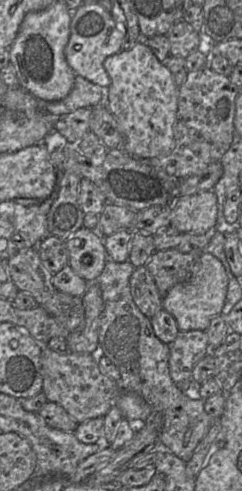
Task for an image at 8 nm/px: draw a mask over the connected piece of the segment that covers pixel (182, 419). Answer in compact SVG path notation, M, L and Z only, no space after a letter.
M107 260L97 279L104 302L98 354L108 357L119 370L120 380L116 383L120 391L138 394L151 406L153 413L162 415L160 446L186 463L215 419L206 413L205 400L190 399L173 382L169 371L169 345L156 337L150 319L139 310L132 298L130 277L134 270L129 260L122 263Z

